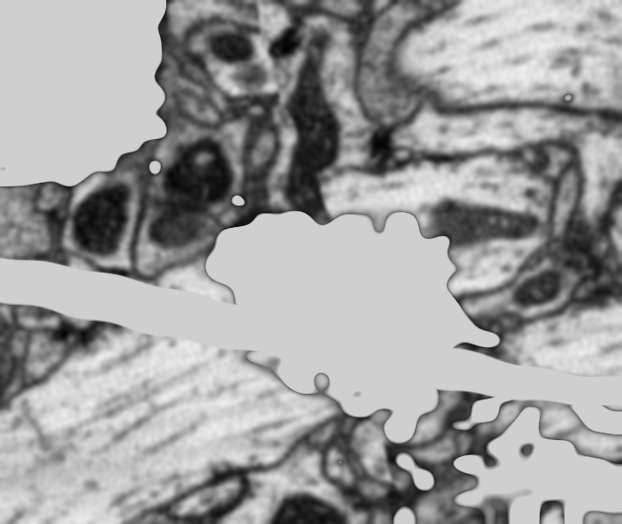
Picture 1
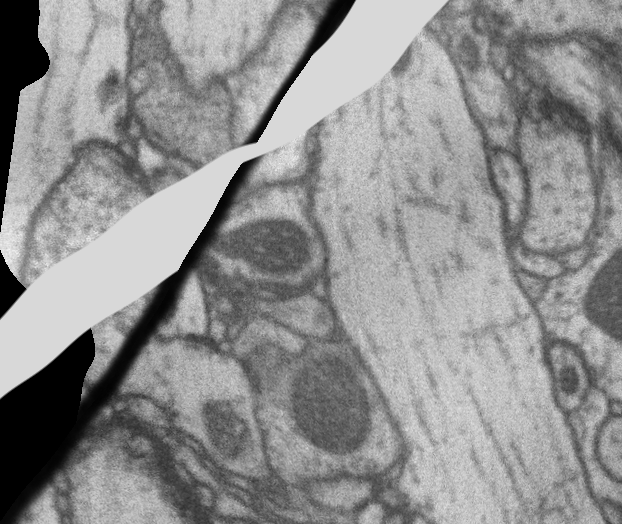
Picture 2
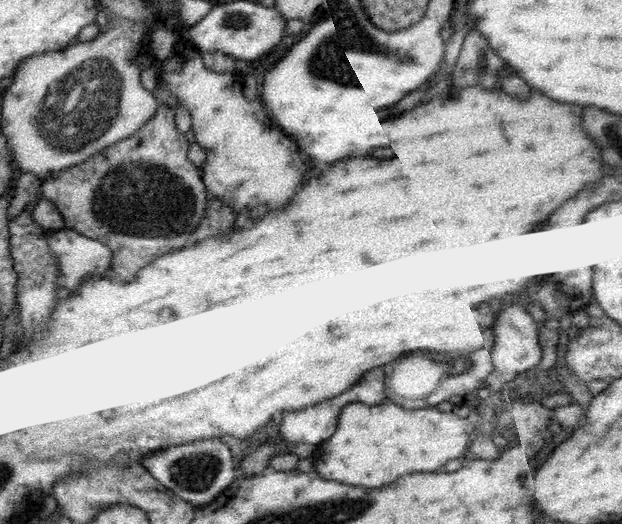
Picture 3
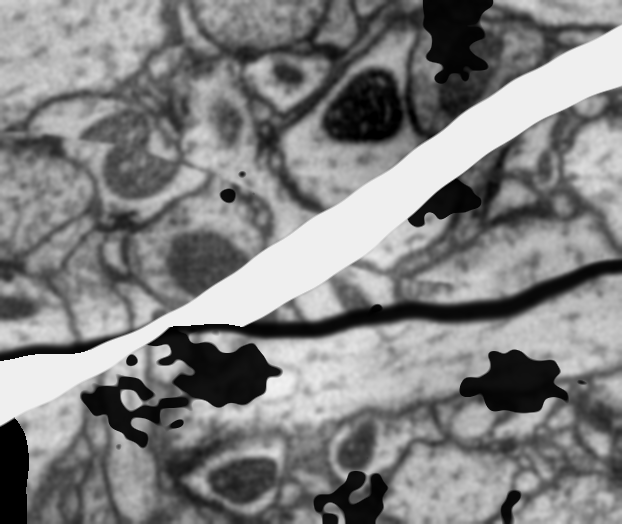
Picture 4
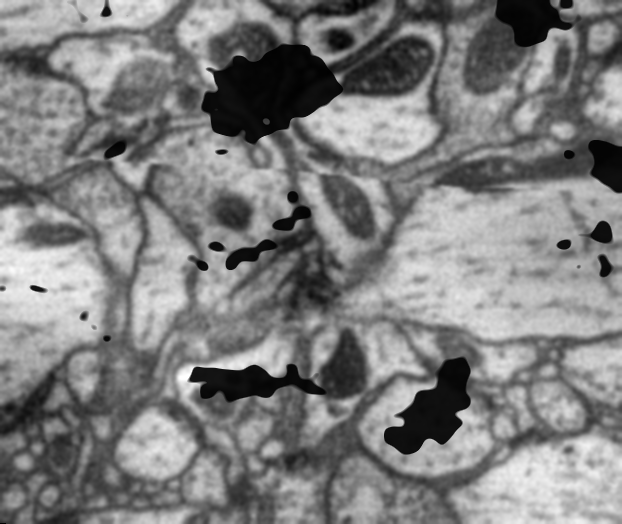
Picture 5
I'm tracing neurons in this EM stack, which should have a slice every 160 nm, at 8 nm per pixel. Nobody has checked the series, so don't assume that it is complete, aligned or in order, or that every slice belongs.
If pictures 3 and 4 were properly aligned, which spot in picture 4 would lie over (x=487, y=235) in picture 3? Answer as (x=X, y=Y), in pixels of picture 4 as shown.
(x=569, y=348)

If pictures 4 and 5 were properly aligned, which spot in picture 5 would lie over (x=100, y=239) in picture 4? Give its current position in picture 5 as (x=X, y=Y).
(x=112, y=171)

